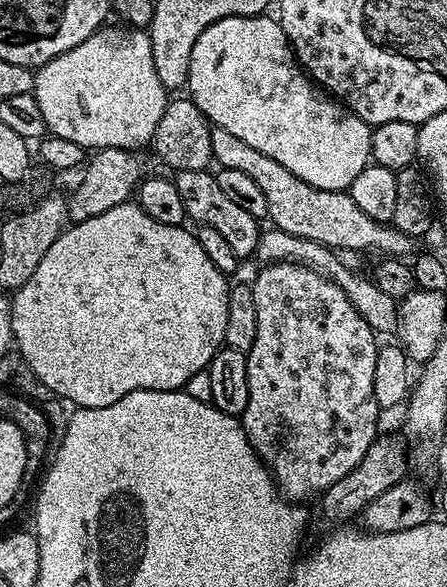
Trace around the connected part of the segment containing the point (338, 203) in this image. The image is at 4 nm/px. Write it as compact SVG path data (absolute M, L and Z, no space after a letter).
M214 128L211 151L213 161L220 168L243 171L243 175L251 175L251 179L259 183L259 191L263 191L267 199L268 220L276 228L287 231L287 235L299 235L303 239L317 241L334 251L350 249L353 253L365 253L370 249L376 255L399 258L414 252L414 238L400 233L392 224L371 219L371 215L364 213L355 204L355 199L349 197L348 192L340 189L316 189L311 187L311 183L303 183L303 179L299 179L299 175L291 175L283 163L275 163L275 159L271 159L271 155L263 155L263 151L255 151L255 147L231 135L231 131Z

